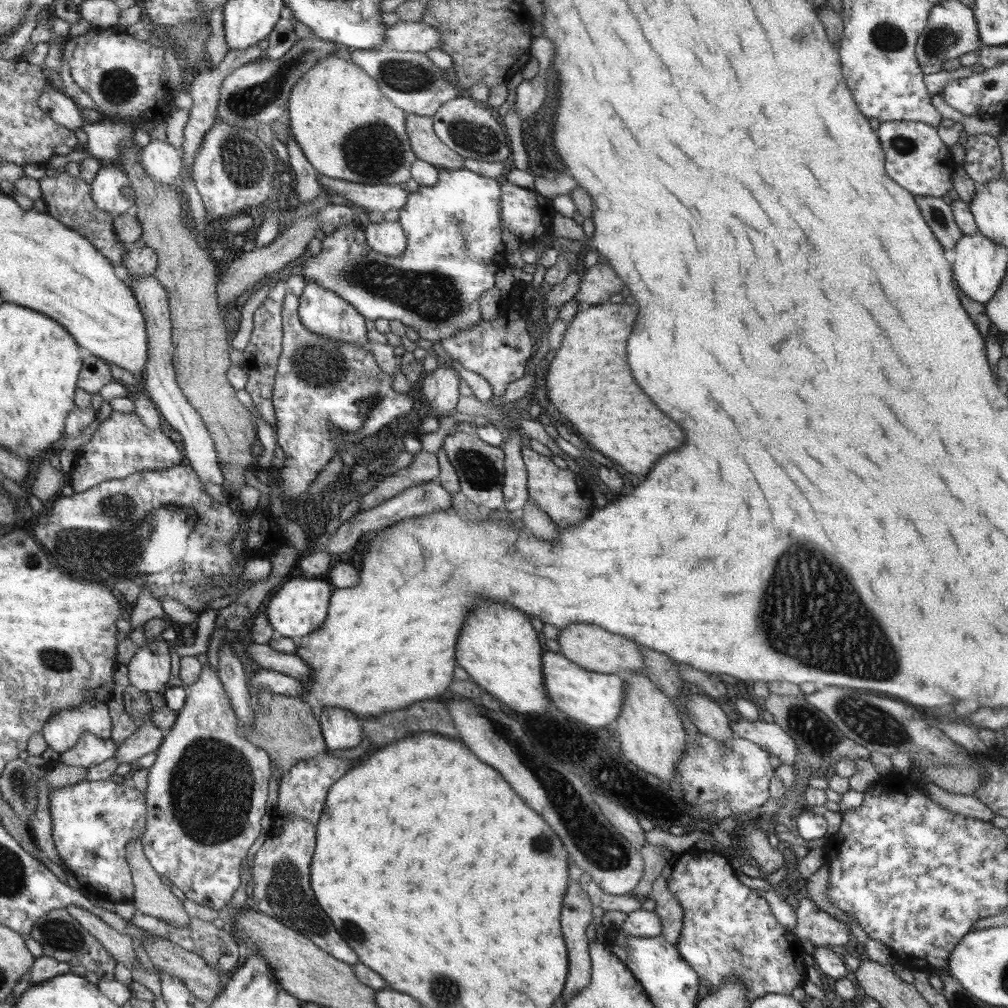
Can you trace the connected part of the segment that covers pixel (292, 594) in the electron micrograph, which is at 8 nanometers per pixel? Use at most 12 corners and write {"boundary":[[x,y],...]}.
{"boundary":[[325,577],[290,579],[273,592],[268,623],[284,638],[311,635],[328,618]]}

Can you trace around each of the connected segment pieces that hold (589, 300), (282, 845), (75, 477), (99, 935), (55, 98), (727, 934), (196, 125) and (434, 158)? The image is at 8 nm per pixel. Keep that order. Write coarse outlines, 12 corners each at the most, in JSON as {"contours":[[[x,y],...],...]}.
{"contours":[[[607,260],[581,274],[575,300],[581,308],[608,303],[620,280]],[[325,753],[278,780],[250,862],[252,909],[330,956],[360,957],[309,883],[327,792],[351,769]],[[107,410],[78,451],[69,484],[182,464],[176,442],[134,411]],[[65,908],[118,963],[143,967],[136,943],[85,908]],[[52,83],[40,106],[66,129],[86,122],[82,108]],[[690,847],[666,884],[675,944],[716,992],[791,996],[802,942],[724,855]],[[268,39],[229,50],[218,65],[196,73],[184,128],[183,158],[192,168],[214,127],[223,80],[240,65],[268,56]],[[408,114],[417,159],[436,168],[465,169],[465,158],[446,145],[433,118]]]}

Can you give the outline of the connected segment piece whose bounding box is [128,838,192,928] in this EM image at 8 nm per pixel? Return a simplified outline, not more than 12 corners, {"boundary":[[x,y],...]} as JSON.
{"boundary":[[140,838],[128,844],[135,910],[176,928],[192,917],[150,864]]}

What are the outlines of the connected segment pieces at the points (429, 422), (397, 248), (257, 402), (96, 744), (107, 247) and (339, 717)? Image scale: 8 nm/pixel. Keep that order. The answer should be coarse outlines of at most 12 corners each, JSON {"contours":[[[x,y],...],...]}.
{"contours":[[[438,363],[420,388],[430,412],[417,437],[438,430],[438,418],[456,408],[458,373]],[[400,222],[364,227],[370,248],[400,256],[407,237]],[[274,277],[253,312],[243,350],[259,415],[275,430],[277,364],[284,353],[286,280]],[[85,732],[60,753],[66,766],[89,768],[115,756],[117,746]],[[61,170],[39,180],[50,216],[89,238],[121,270],[114,216],[92,184]],[[344,708],[318,718],[328,750],[362,742],[362,724]]]}

